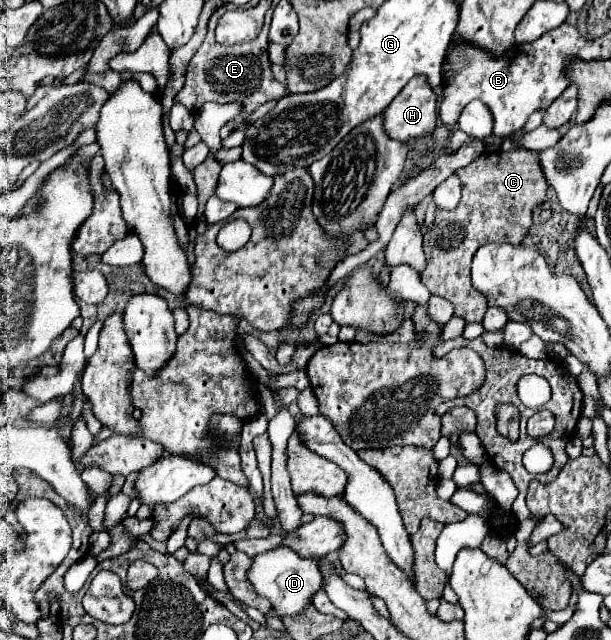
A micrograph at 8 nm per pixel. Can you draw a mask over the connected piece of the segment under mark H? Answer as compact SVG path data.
M423 76L409 80L397 94L397 100L385 108L385 130L395 140L425 138L433 132L437 120L437 94Z

